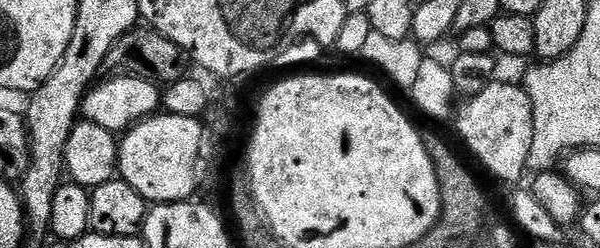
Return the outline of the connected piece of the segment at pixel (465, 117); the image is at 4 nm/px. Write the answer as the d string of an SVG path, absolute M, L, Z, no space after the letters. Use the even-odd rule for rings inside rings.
M495 80L456 109L457 130L470 152L497 178L519 181L528 171L534 142L533 103L522 85Z

